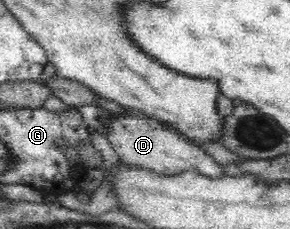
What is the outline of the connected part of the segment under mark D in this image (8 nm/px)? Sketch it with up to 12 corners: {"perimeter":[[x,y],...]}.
{"perimeter":[[115,116],[107,138],[129,168],[226,176],[197,145],[145,117]]}

